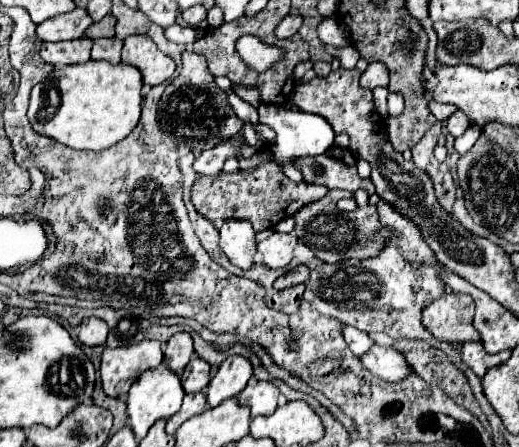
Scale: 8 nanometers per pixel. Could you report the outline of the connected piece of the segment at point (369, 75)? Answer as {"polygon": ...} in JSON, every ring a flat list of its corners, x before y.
{"polygon":[[371,62,369,68,361,74,361,86,367,90,373,90,377,86,387,88,389,86,389,72,381,62]]}

